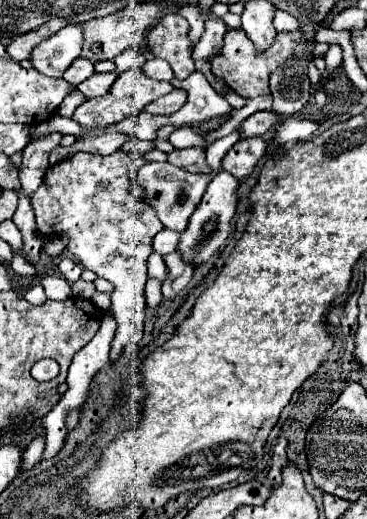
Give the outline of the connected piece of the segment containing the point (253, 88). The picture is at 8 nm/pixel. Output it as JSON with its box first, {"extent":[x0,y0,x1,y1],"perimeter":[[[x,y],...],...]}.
{"extent":[211,29,301,99],"perimeter":[[[237,29],[237,31],[227,31],[225,35],[225,47],[223,47],[223,53],[217,55],[211,61],[211,71],[216,77],[221,77],[223,81],[229,83],[229,87],[239,93],[241,97],[245,99],[253,99],[253,97],[259,97],[261,95],[270,94],[269,89],[269,75],[277,69],[279,63],[285,63],[293,53],[295,53],[295,47],[299,43],[301,37],[301,31],[295,33],[278,33],[275,41],[267,49],[267,55],[265,53],[257,53],[253,43],[245,37],[243,29]]]}

